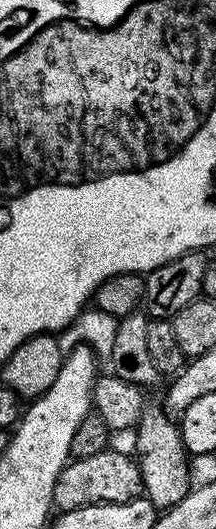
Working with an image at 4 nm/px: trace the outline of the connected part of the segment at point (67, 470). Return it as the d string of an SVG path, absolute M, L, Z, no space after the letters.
M107 450L100 454L91 454L89 458L71 459L60 470L60 478L56 478L56 490L54 491L54 508L59 513L68 510L76 510L93 504L119 504L120 502L132 502L143 495L142 469L138 467L137 459L133 455L125 456L122 452Z

